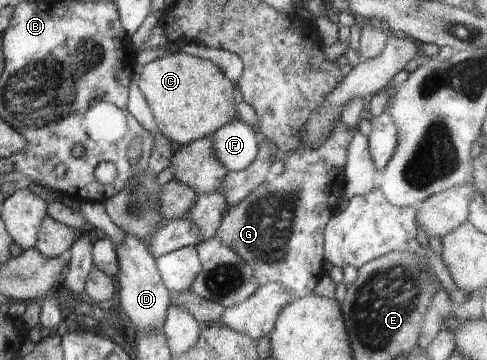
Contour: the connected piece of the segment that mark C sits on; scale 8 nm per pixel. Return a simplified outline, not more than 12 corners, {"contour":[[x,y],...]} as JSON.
{"contour":[[180,52],[145,65],[138,88],[176,147],[238,118],[235,86]]}

